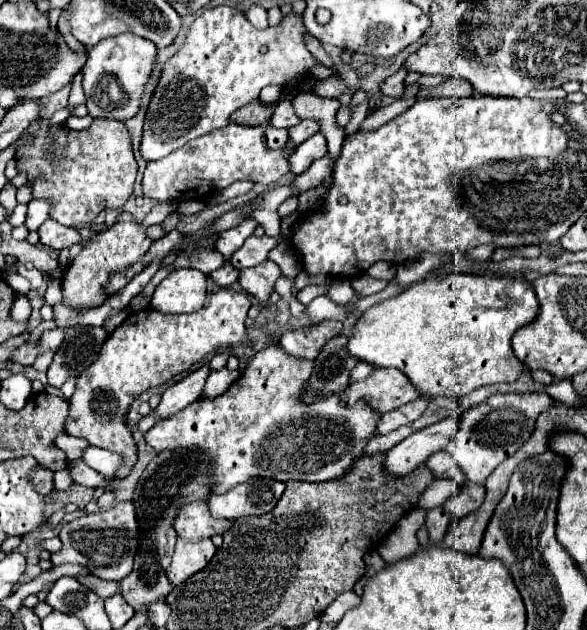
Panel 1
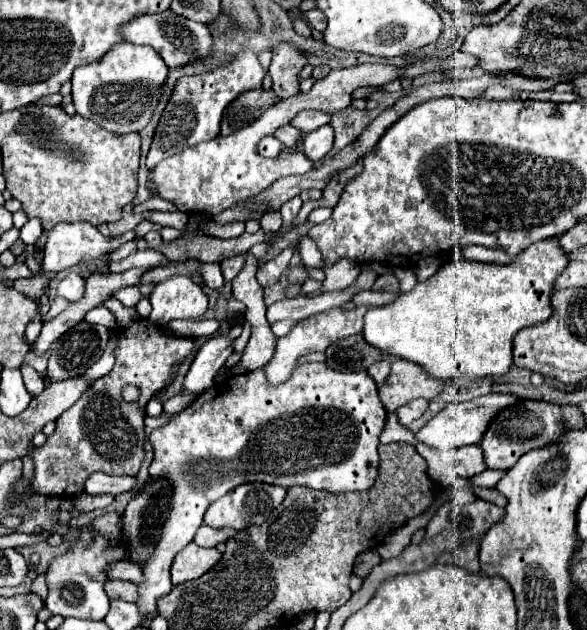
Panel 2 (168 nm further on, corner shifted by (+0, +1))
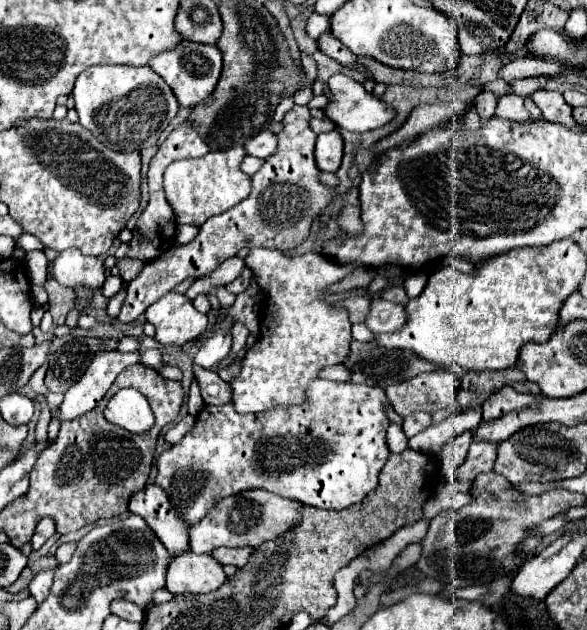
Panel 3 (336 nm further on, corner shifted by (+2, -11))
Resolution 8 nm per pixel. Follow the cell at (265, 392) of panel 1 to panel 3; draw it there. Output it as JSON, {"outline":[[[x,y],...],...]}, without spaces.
{"outline":[[[316,378],[306,388],[304,404],[278,406],[270,412],[246,416],[234,412],[230,402],[226,406],[204,406],[206,410],[196,416],[194,428],[156,458],[158,474],[154,484],[166,490],[172,508],[188,528],[198,524],[218,500],[254,488],[318,508],[342,510],[360,504],[366,494],[378,486],[378,474],[390,454],[386,446],[390,420],[384,414],[384,402],[388,402],[388,398],[378,386]]]}

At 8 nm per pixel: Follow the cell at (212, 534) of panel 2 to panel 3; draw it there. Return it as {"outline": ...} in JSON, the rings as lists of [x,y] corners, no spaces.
{"outline":[[[216,548],[212,552],[214,560],[218,560],[220,564],[234,564],[234,566],[244,566],[250,554],[252,554],[250,548]]]}

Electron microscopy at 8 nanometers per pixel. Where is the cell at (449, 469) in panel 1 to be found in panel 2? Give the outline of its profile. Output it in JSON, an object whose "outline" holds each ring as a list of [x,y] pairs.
{"outline":[[[478,444],[460,448],[458,450],[458,472],[460,472],[460,476],[470,478],[470,476],[480,474],[482,470],[486,470],[486,464],[484,464],[482,456],[484,456],[484,452]]]}

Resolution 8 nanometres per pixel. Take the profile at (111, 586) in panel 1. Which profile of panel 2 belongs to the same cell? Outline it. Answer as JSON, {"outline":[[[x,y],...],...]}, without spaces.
{"outline":[[[108,580],[104,590],[106,590],[110,600],[124,600],[124,602],[136,602],[138,600],[138,586],[132,582]]]}

